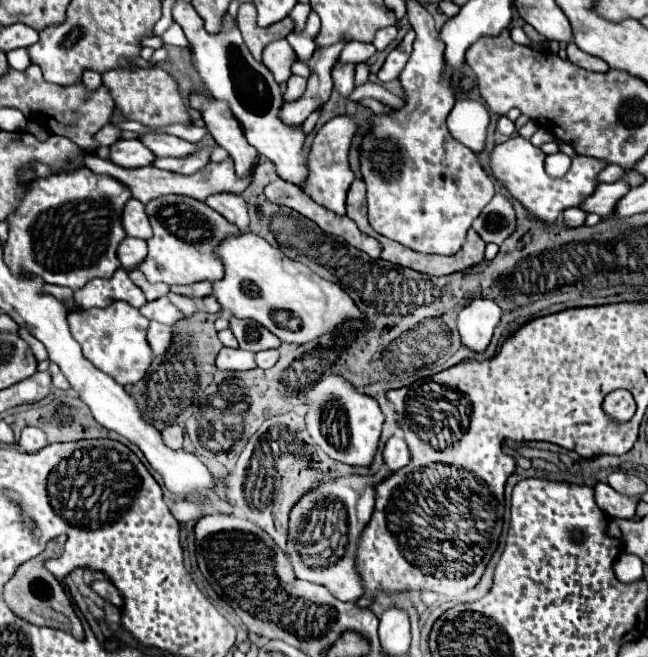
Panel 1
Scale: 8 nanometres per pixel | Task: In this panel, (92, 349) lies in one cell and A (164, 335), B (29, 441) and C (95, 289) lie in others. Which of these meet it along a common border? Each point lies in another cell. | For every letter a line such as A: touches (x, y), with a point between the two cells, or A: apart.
A: touches (147, 340)
B: apart
C: touches (109, 305)

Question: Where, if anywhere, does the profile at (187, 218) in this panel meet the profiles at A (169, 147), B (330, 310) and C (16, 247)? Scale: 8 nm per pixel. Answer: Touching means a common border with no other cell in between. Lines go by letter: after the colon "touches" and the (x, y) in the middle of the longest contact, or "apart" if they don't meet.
A: apart
B: touches (219, 255)
C: touches (125, 232)

